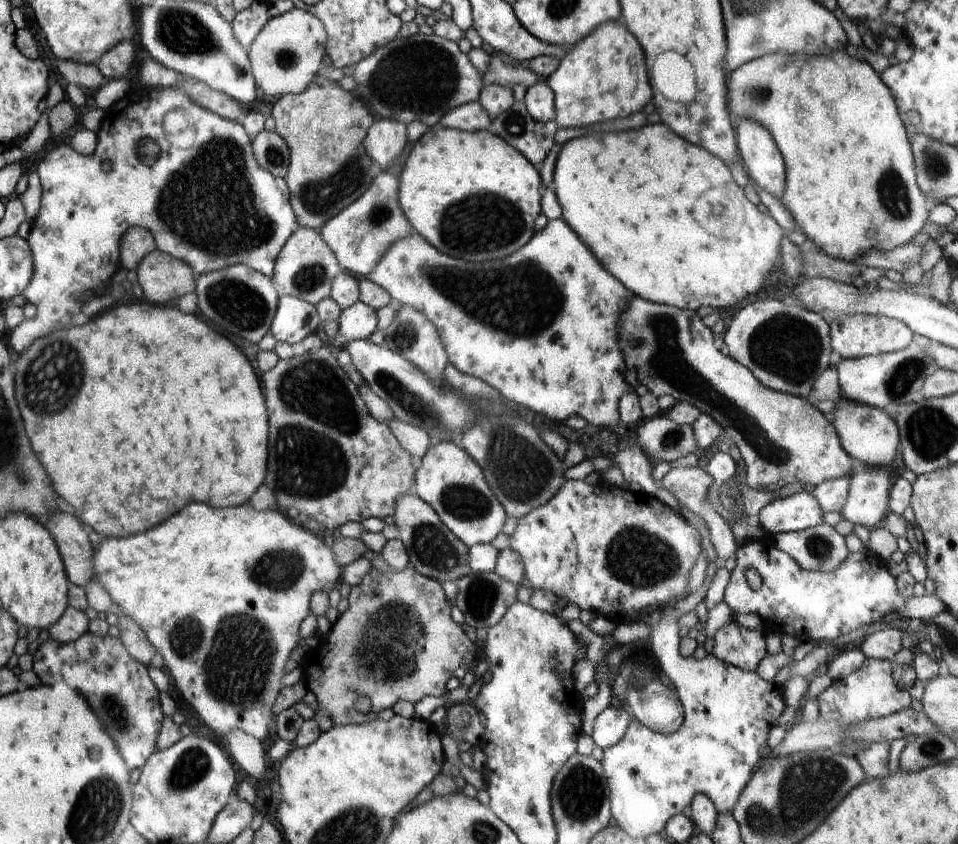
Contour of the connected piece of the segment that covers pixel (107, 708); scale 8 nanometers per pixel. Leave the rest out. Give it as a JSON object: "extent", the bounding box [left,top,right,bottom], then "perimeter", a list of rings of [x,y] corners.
{"extent":[33,630,165,770],"perimeter":[[[89,630],[79,636],[78,640],[69,643],[61,643],[50,636],[40,644],[36,654],[33,655],[33,670],[42,685],[52,686],[52,684],[62,683],[78,688],[78,692],[86,696],[86,702],[90,702],[90,708],[94,708],[105,729],[112,734],[112,740],[118,744],[118,750],[130,770],[142,768],[148,757],[157,749],[157,736],[165,717],[160,708],[159,690],[148,676],[147,666],[130,656],[119,638],[108,634],[96,636]]]}

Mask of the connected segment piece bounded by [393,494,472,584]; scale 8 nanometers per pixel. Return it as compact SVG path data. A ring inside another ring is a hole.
M405 494L402 495L394 507L394 520L399 528L399 538L406 547L410 566L416 569L421 575L437 580L440 584L446 580L452 580L456 584L459 578L466 576L472 572L468 566L469 548L440 520L436 511L425 503L418 495Z

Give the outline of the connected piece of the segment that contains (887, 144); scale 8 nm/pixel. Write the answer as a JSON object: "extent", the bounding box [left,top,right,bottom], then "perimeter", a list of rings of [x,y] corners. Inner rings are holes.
{"extent":[727,52,931,263],"perimeter":[[[840,52],[838,54],[830,54],[828,58],[820,56],[820,58],[812,60],[812,64],[820,62],[826,68],[802,68],[802,62],[794,62],[794,60],[788,60],[788,58],[790,56],[784,56],[782,53],[768,53],[748,61],[728,74],[727,87],[729,109],[733,118],[740,120],[742,117],[750,117],[757,120],[763,127],[766,126],[770,134],[774,136],[774,140],[776,140],[776,144],[780,148],[782,156],[784,156],[784,164],[786,164],[785,189],[779,201],[792,215],[796,223],[796,229],[806,236],[807,245],[816,246],[828,256],[849,263],[856,263],[873,249],[888,252],[896,247],[911,243],[912,238],[929,223],[931,202],[918,188],[913,150],[891,90],[882,82],[881,76],[874,71],[870,63],[859,56],[852,58],[847,56],[845,52]]]}

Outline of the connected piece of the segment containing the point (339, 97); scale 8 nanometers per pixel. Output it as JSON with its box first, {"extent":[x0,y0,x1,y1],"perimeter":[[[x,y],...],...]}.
{"extent":[271,75,383,230],"perimeter":[[[316,75],[304,92],[300,94],[288,93],[274,99],[271,116],[274,118],[276,124],[275,132],[286,141],[287,147],[289,148],[290,162],[285,179],[291,194],[290,204],[292,205],[298,224],[302,227],[318,230],[323,224],[326,224],[331,218],[334,218],[336,214],[342,212],[342,210],[350,206],[355,200],[358,200],[371,187],[376,176],[383,171],[378,164],[370,158],[370,155],[366,152],[365,146],[363,145],[366,133],[372,124],[374,124],[376,117],[356,94],[348,92],[336,81],[331,81],[322,75]]]}

